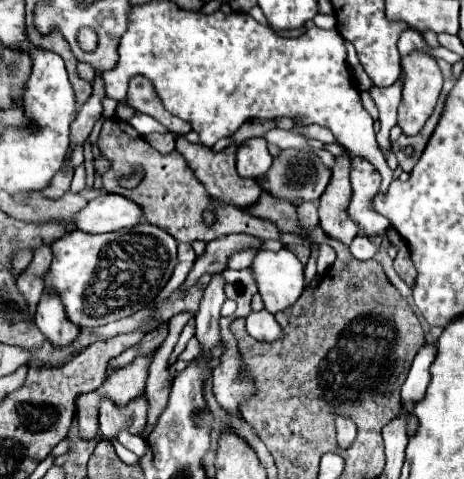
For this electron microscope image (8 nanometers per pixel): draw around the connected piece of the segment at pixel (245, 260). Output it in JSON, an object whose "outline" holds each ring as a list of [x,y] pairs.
{"outline":[[[248,249],[248,251],[242,251],[242,253],[236,253],[236,255],[232,255],[232,259],[230,259],[228,267],[230,267],[230,269],[234,269],[234,271],[246,269],[246,267],[250,267],[250,263],[254,261],[256,253],[258,253],[258,251],[252,251],[252,249]]]}

